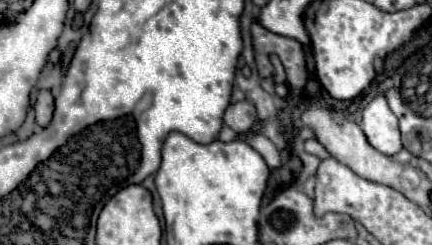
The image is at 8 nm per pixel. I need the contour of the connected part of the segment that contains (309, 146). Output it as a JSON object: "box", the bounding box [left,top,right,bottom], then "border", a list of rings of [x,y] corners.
{"box":[305,139,331,159],"border":[[[309,139],[309,141],[305,141],[305,151],[307,151],[307,153],[313,153],[313,155],[317,155],[317,157],[321,157],[321,159],[331,157],[331,155],[323,149],[323,145],[321,145],[317,139]]]}

